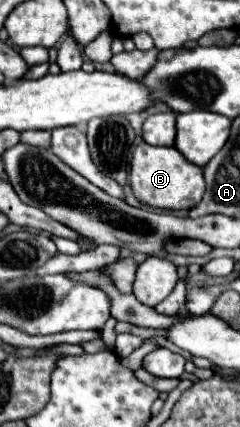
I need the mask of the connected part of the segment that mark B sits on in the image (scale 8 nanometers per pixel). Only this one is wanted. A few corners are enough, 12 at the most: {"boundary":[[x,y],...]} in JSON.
{"boundary":[[140,142],[134,196],[162,210],[190,210],[204,196],[202,168],[174,146]]}

